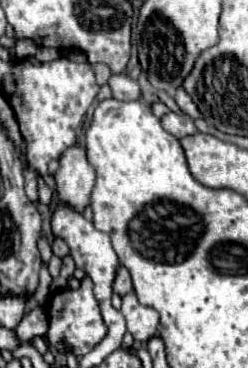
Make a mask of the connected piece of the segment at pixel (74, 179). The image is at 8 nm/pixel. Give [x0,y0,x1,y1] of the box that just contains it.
[55,147,95,213]

